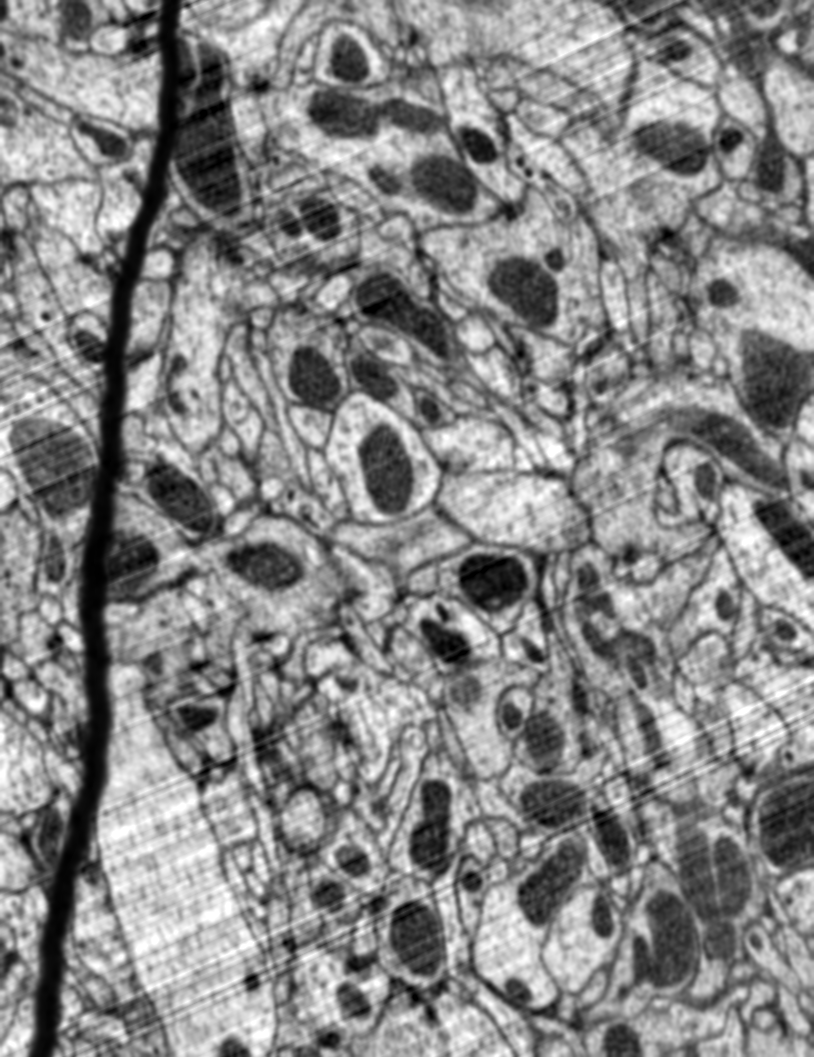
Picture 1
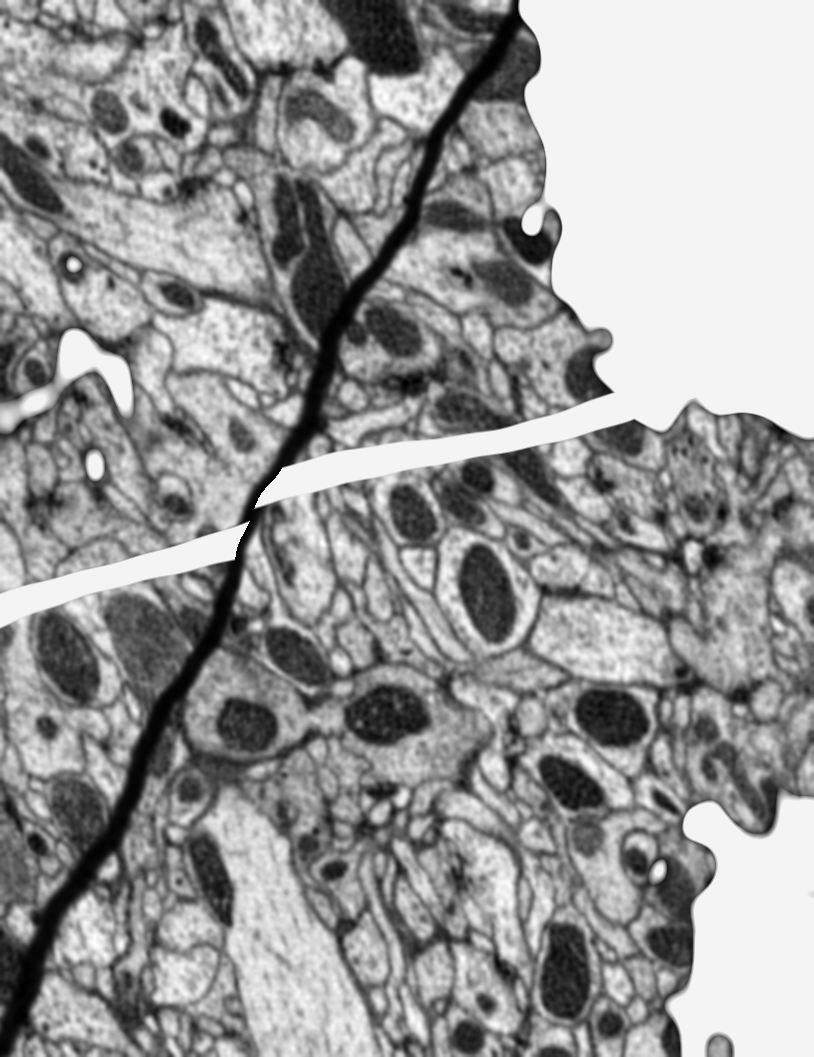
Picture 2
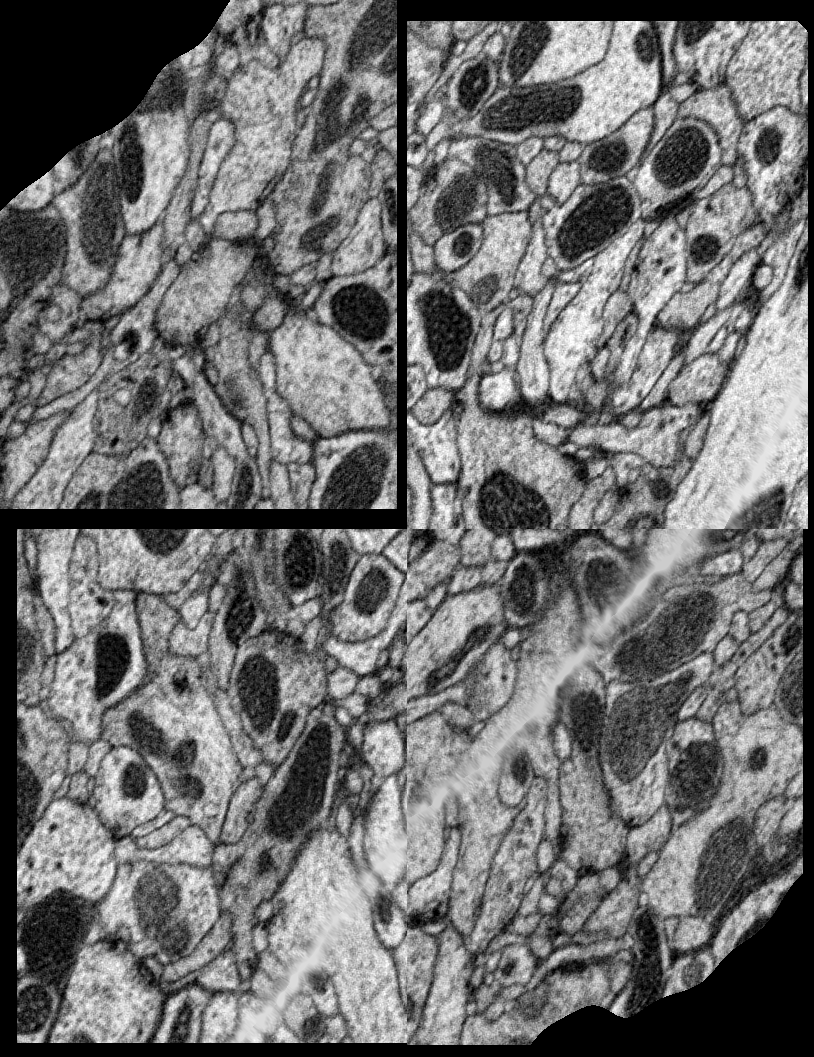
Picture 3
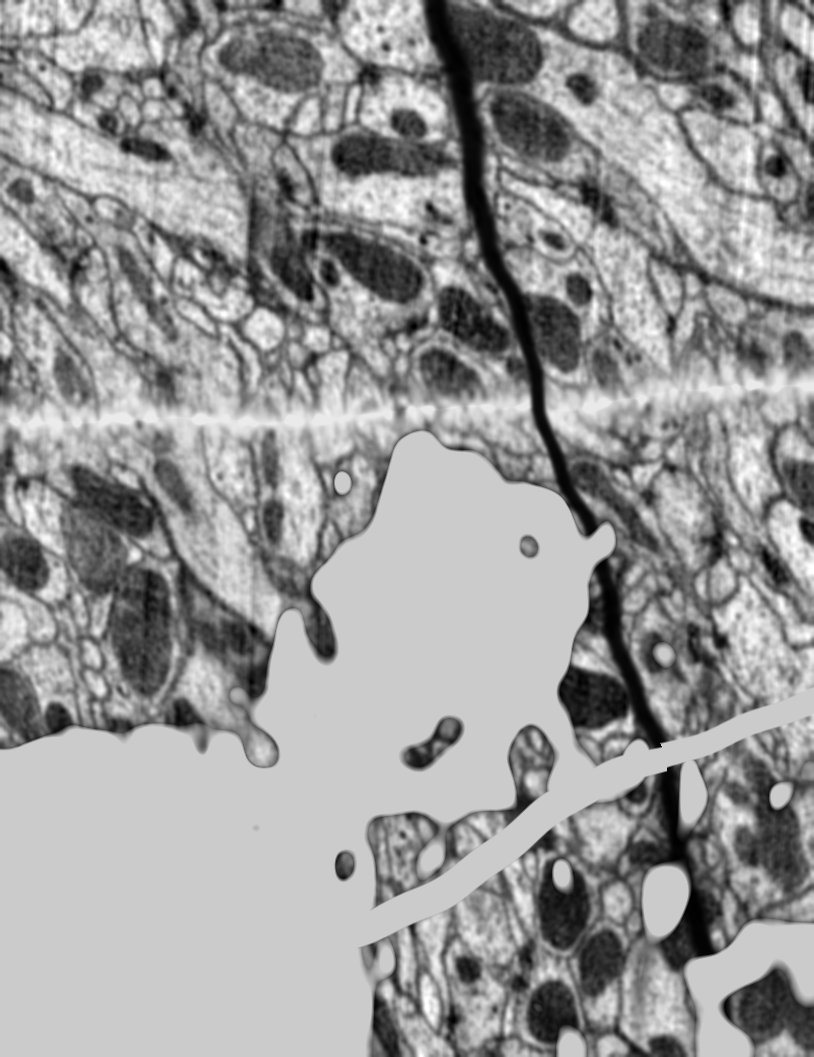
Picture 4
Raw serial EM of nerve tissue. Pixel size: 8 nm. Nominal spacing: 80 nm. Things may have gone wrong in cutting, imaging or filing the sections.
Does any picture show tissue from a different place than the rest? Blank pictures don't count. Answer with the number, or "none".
none

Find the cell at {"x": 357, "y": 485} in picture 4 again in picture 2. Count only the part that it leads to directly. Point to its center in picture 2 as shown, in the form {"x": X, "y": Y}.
{"x": 380, "y": 602}

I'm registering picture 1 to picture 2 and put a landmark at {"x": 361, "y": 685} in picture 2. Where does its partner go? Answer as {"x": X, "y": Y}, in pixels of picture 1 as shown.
{"x": 247, "y": 534}

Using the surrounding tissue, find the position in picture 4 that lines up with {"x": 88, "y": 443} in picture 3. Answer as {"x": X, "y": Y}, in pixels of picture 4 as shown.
{"x": 627, "y": 337}

